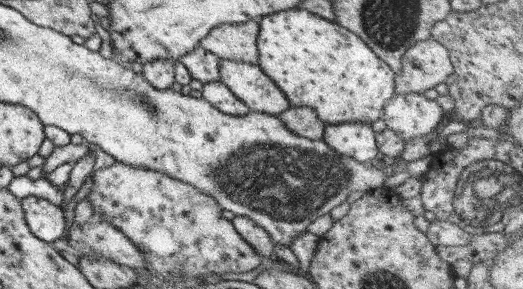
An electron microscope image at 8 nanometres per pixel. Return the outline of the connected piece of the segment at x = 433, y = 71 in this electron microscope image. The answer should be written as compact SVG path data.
M432 37L415 41L400 56L399 73L393 75L396 94L420 93L432 89L452 74L446 47Z

